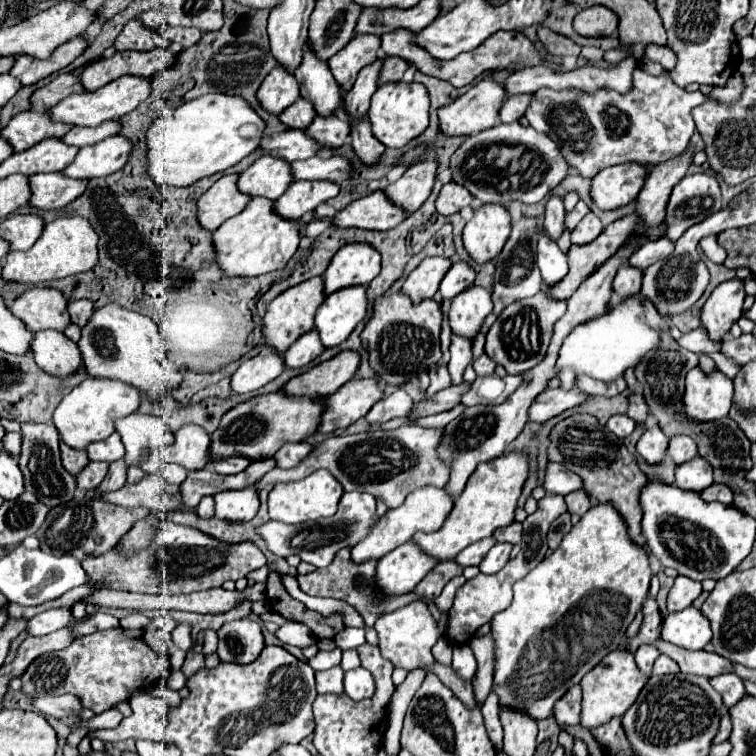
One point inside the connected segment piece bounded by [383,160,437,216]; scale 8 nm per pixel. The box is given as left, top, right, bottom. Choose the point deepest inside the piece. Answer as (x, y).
(411, 190)

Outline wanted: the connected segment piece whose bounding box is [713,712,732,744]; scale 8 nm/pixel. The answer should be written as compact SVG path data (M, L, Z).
M725 712L721 715L721 726L719 726L719 736L717 736L717 740L713 740L715 744L719 744L719 742L723 742L723 740L727 740L729 738L732 731L732 722L731 716L728 712Z

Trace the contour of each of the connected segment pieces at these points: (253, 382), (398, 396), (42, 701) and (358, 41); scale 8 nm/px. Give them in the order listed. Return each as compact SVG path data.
M265 346L255 358L245 360L231 376L231 392L243 394L259 390L261 386L275 380L283 372L283 368L285 366L281 366L281 356L273 354L273 350Z
M397 390L391 396L385 396L381 402L377 402L369 410L365 420L369 424L381 424L399 416L407 416L411 408L413 408L413 400L409 398L409 394L405 390Z
M71 694L65 696L57 696L57 698L31 698L31 704L35 706L37 712L45 714L45 716L55 716L55 718L65 718L65 716L77 716L81 710L81 702L77 702L77 698L73 698Z
M365 34L365 38L353 38L349 42L349 46L345 46L345 50L341 50L341 54L335 54L327 64L329 70L333 74L333 78L337 80L339 88L343 92L349 92L359 70L369 66L371 62L375 62L375 52L381 46L379 38L373 38L371 34Z

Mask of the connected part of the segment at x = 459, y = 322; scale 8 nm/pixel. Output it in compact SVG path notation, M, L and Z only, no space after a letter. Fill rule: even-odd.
M471 286L469 290L465 290L465 294L459 294L451 302L449 310L451 332L455 336L475 340L491 310L493 310L491 292L481 286Z

